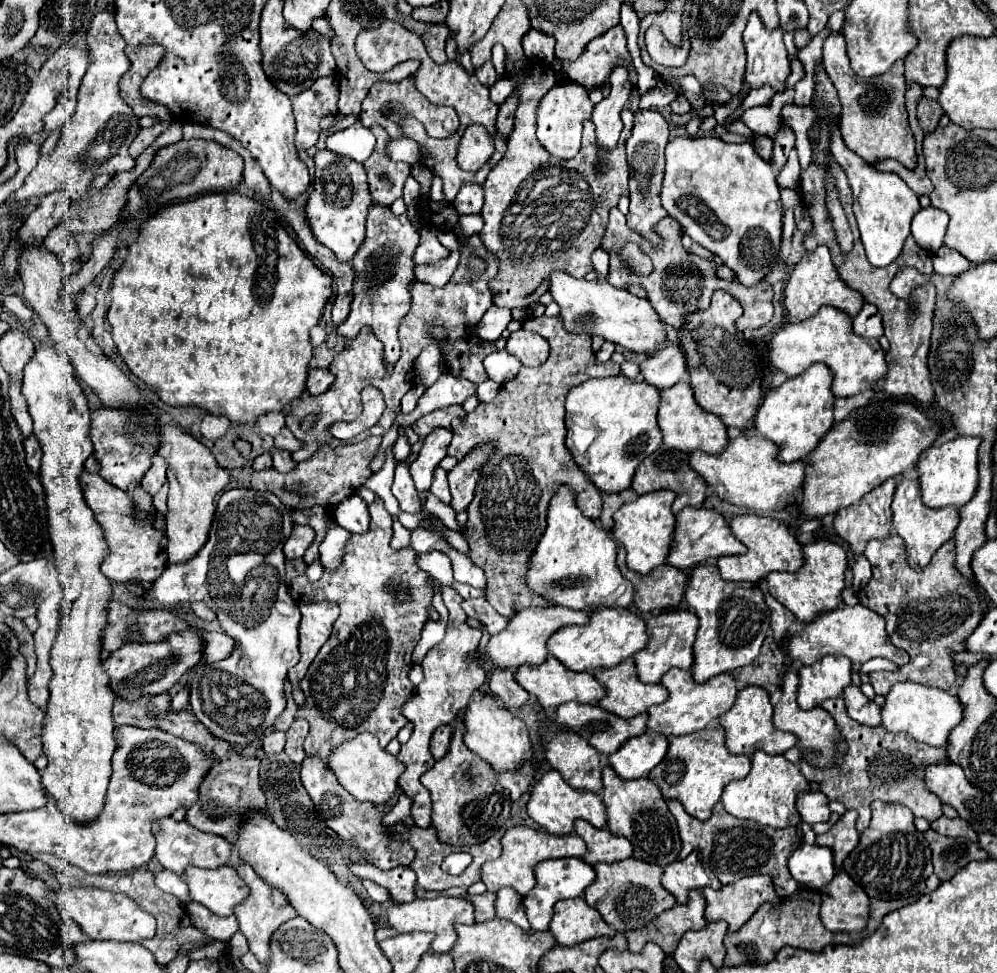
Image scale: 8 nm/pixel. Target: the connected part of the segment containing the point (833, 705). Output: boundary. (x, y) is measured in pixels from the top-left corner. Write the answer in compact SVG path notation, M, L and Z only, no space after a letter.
M843 697L827 699L821 703L825 711L831 713L831 717L837 723L839 735L847 745L845 753L839 753L831 767L817 769L809 765L807 761L801 761L801 773L809 781L821 783L821 791L827 793L829 799L841 801L847 809L859 811L857 819L857 831L863 833L871 823L871 801L881 799L889 803L901 803L913 811L915 817L925 817L929 821L935 821L943 815L943 803L935 793L923 785L923 765L937 765L939 761L947 761L947 749L945 747L931 747L925 743L915 741L907 733L891 733L887 729L879 727L867 727L853 721L847 713Z

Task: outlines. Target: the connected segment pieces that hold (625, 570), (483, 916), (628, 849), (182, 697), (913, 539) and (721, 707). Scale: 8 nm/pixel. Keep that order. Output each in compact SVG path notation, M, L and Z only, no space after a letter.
M621 545L617 547L617 567L635 589L633 605L639 611L665 611L677 609L681 605L687 587L687 577L683 571L671 565L663 565L649 575L639 575L625 565L625 549Z
M483 893L475 897L467 897L475 905L475 921L483 923L495 917L495 895L493 893Z
M577 819L575 833L587 843L587 853L583 859L589 865L595 865L599 861L605 861L605 863L623 861L623 859L631 857L631 853L633 853L631 843L625 837L615 837L607 827L597 829L597 827L591 827L583 819Z
M189 687L181 689L173 699L171 699L171 713L179 713L183 709L189 709Z
M903 479L897 485L891 511L893 511L893 529L905 541L909 563L913 563L913 551L915 551L917 569L923 569L931 561L933 553L945 541L949 541L953 537L955 527L959 525L959 509L957 507L951 505L947 509L927 509L927 505L923 505L923 501L919 497L919 479Z
M677 667L669 669L663 675L661 685L667 687L669 697L663 705L655 705L649 709L649 723L647 723L647 727L651 731L657 731L661 735L689 735L689 733L713 727L717 723L717 719L727 709L731 709L737 693L739 693L731 673L721 673L719 677L713 677L711 681L699 685L693 681L691 671L677 669Z

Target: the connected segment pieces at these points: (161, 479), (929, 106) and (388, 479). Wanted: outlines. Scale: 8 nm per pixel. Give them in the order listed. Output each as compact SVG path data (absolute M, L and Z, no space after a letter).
M155 455L155 457L153 457L153 465L149 467L149 471L147 471L147 473L143 475L143 479L141 479L141 487L143 487L147 493L155 495L155 493L163 487L163 483L165 483L165 469L167 469L165 461Z
M923 97L917 105L917 119L919 119L919 125L925 133L933 133L939 125L939 119L943 115L943 109L937 101L931 101L927 97Z
M389 451L383 469L372 474L363 485L363 487L373 491L383 501L385 509L391 516L397 516L400 512L399 504L391 491L395 467L396 463L393 461L391 451Z

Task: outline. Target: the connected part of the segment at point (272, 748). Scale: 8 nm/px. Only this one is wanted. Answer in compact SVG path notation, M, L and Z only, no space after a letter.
M273 731L273 733L267 733L263 737L263 751L267 755L275 755L275 753L281 753L285 747L285 733L279 733L279 731Z

